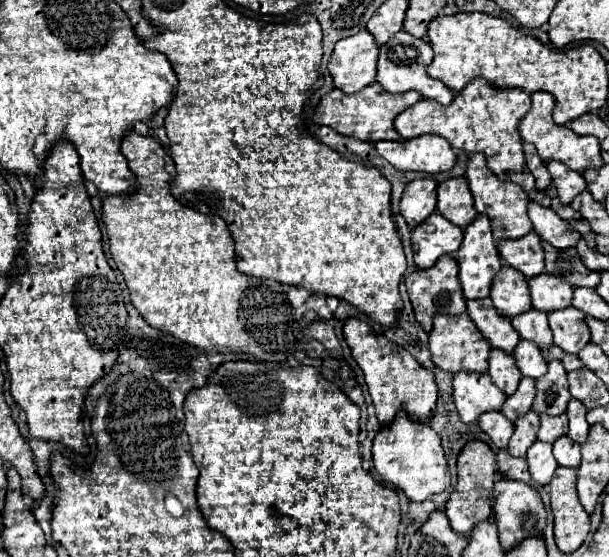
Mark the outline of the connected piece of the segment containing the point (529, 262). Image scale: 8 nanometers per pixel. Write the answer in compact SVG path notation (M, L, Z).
M529 232L527 236L517 240L501 240L499 254L509 266L517 268L527 278L533 278L543 272L545 254L541 250L541 238L535 232Z

